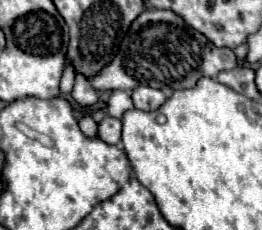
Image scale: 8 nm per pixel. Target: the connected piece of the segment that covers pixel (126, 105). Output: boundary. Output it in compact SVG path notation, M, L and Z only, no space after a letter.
M114 90L108 98L108 104L106 104L106 114L108 116L114 116L114 118L122 118L122 114L126 110L134 108L132 106L132 98L128 96L128 92L124 90Z

